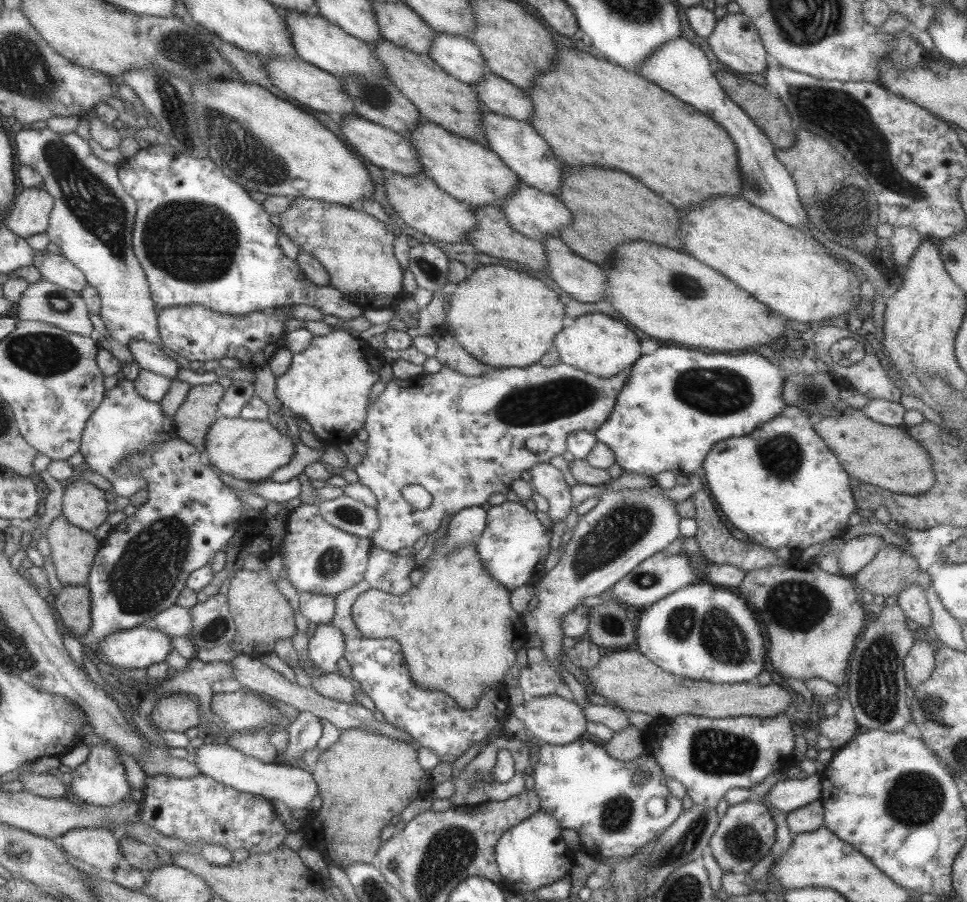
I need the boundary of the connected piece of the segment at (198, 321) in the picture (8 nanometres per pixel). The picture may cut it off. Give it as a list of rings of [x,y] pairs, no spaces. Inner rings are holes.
[[[190,304],[190,306],[172,306],[158,310],[158,325],[160,328],[160,338],[164,342],[166,348],[170,348],[172,352],[184,356],[189,361],[199,360],[206,362],[207,360],[220,360],[221,358],[236,358],[241,362],[244,368],[255,370],[256,367],[264,363],[268,363],[274,356],[274,353],[282,347],[281,340],[286,332],[284,323],[287,320],[287,312],[294,307],[280,306],[272,310],[254,311],[245,316],[236,317],[235,315],[221,314],[216,310],[210,310],[206,306],[198,304]]]

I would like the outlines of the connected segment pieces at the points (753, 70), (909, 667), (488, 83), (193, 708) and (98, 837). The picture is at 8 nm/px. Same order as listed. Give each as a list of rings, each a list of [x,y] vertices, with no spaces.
[[[741,12],[727,13],[718,20],[714,32],[708,36],[707,41],[718,57],[718,61],[738,73],[763,75],[767,70],[769,55],[766,53],[757,28],[750,18]]]
[[[919,639],[912,645],[904,660],[905,677],[910,687],[916,688],[928,680],[935,666],[935,652],[926,640]]]
[[[487,72],[473,85],[485,110],[516,120],[532,122],[533,103],[526,91],[500,76]]]
[[[188,694],[157,696],[152,719],[160,730],[182,732],[188,728],[199,727],[198,704]]]
[[[105,827],[72,828],[61,835],[61,839],[62,850],[98,868],[103,874],[125,864],[118,835]]]

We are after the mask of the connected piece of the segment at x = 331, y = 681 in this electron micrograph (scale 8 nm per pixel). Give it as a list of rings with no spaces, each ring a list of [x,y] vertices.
[[[338,672],[312,678],[310,687],[326,698],[348,704],[357,704],[356,694],[361,691],[361,686],[352,682],[352,677],[344,677]]]

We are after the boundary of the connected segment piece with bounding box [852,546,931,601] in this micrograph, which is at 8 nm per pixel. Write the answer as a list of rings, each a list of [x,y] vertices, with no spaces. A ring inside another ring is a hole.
[[[896,546],[884,547],[852,578],[860,592],[882,595],[888,601],[898,598],[907,586],[920,586],[926,591],[931,585],[929,575],[921,571],[916,560]]]

